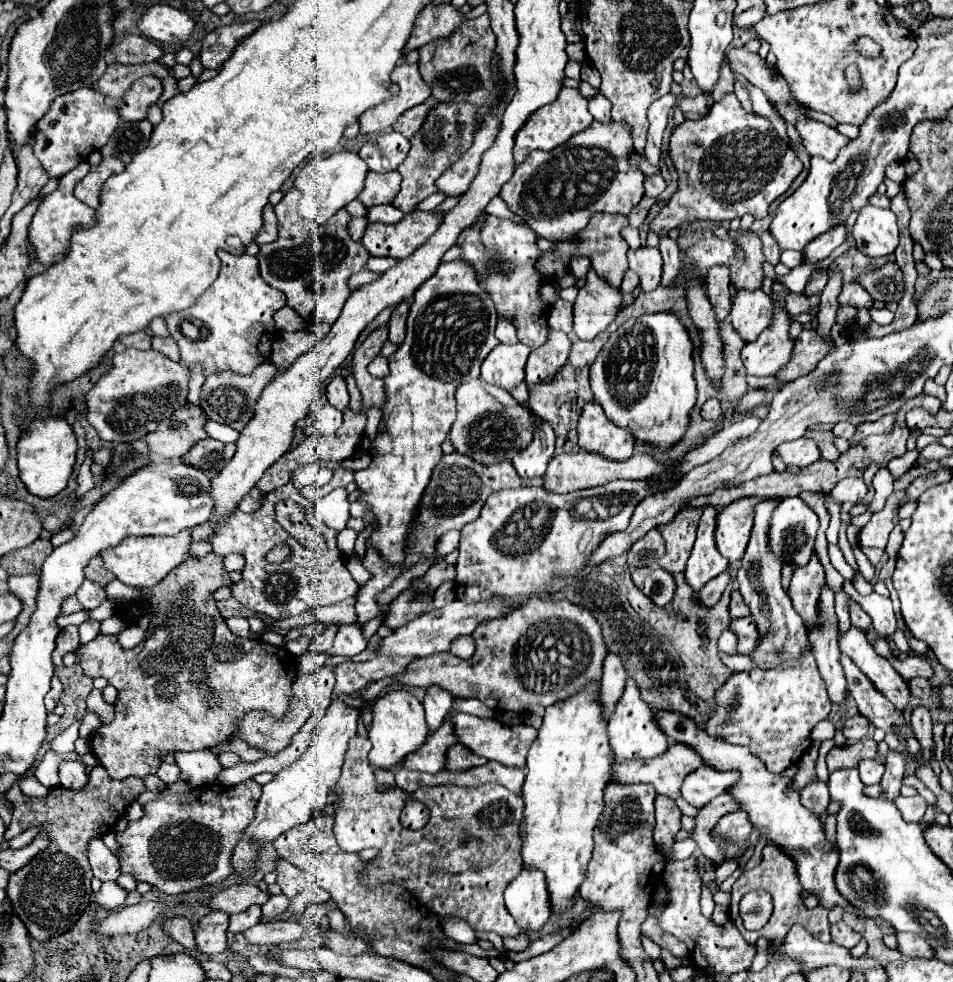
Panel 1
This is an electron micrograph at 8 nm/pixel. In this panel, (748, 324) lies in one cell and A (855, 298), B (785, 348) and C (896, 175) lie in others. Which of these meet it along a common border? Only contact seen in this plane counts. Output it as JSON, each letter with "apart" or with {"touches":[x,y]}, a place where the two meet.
{"A":"apart","B":{"touches":[758,336]},"C":"apart"}

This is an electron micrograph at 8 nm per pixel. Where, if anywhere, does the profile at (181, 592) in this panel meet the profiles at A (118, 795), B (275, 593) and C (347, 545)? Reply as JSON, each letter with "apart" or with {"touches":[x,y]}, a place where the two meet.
{"A":{"touches":[117,779]},"B":{"touches":[218,553]},"C":"apart"}

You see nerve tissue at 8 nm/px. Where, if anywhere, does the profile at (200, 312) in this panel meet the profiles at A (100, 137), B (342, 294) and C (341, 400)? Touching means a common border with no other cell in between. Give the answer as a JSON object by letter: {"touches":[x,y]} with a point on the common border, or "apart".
{"A":"apart","B":{"touches":[267,282]},"C":"apart"}

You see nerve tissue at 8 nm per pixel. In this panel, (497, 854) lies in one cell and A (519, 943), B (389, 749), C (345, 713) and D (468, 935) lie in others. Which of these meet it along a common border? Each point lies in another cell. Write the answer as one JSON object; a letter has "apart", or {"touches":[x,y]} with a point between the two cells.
{"A":{"touches":[513,936]},"B":{"touches":[369,752]},"C":{"touches":[343,763]},"D":{"touches":[460,919]}}

